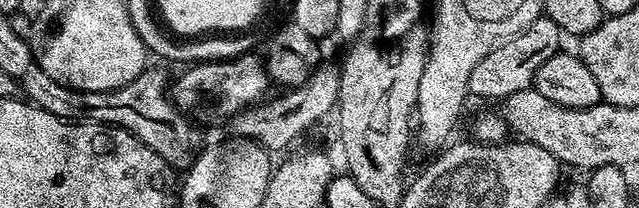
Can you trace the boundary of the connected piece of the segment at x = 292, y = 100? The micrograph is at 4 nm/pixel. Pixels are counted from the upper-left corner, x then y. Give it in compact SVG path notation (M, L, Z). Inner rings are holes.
M324 59L313 70L311 77L298 88L284 91L282 93L284 96L279 96L276 100L268 99L266 102L252 104L251 107L231 117L230 135L235 138L257 140L262 148L267 149L268 153L276 154L275 152L281 151L282 148L289 147L294 140L301 139L314 124L321 123L330 112L332 115L339 103L340 90L340 65Z

